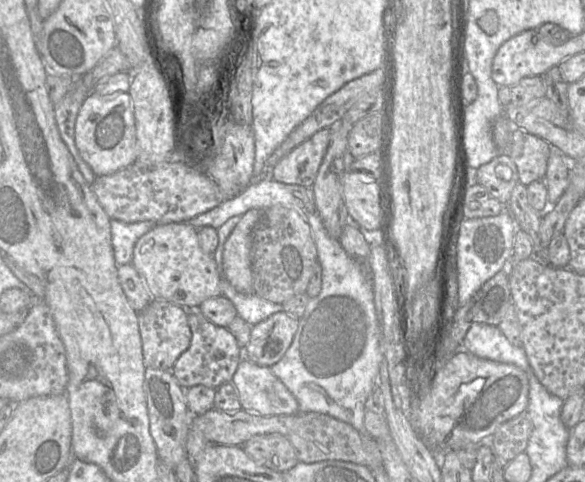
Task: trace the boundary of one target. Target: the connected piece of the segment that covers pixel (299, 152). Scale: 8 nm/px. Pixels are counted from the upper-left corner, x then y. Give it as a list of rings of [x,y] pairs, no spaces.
[[[329,128],[315,132],[278,161],[272,169],[273,179],[284,184],[312,187],[329,139]]]

